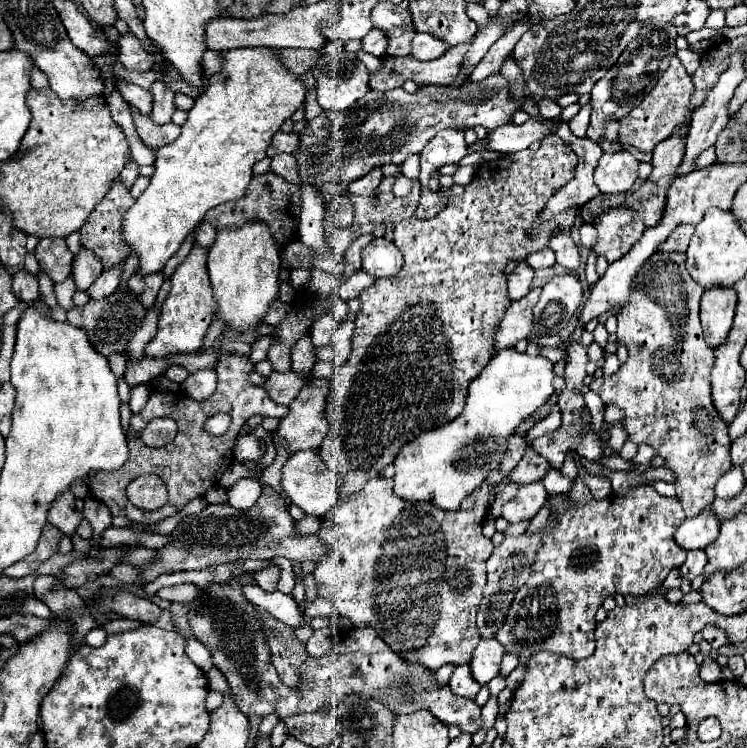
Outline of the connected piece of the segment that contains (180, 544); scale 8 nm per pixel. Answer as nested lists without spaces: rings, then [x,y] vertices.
[[[262,484],[262,496],[248,510],[236,510],[228,504],[210,504],[200,514],[186,516],[172,532],[172,542],[158,550],[160,560],[146,564],[140,570],[144,582],[152,582],[160,574],[180,570],[204,570],[206,566],[234,560],[272,560],[276,556],[284,556],[292,562],[303,562],[300,564],[302,574],[312,574],[315,564],[322,562],[328,554],[326,544],[318,536],[307,536],[317,533],[320,526],[321,520],[312,516],[305,516],[296,522],[288,514],[288,504],[284,498],[272,486]]]

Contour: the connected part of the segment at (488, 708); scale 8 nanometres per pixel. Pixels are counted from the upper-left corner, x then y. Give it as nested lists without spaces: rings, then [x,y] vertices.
[[[490,696],[488,702],[482,706],[482,722],[484,722],[484,730],[494,728],[494,722],[498,718],[498,698]]]

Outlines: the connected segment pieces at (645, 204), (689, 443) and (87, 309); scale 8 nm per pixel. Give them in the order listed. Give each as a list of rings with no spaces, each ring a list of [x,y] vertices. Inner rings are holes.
[[[678,126],[672,136],[668,136],[654,148],[652,152],[654,170],[648,182],[638,192],[628,194],[626,198],[626,208],[638,208],[642,212],[646,228],[654,228],[662,220],[666,194],[676,176],[678,166],[682,164],[684,150],[686,150],[686,128]]]
[[[668,254],[666,260],[646,260],[642,266],[640,266],[640,272],[636,274],[636,280],[634,280],[634,290],[632,290],[632,296],[626,304],[626,308],[620,310],[618,314],[618,330],[616,330],[616,336],[618,336],[618,342],[624,344],[628,348],[628,360],[626,364],[620,366],[620,370],[612,376],[602,376],[602,378],[596,378],[592,380],[590,384],[590,390],[596,392],[604,404],[614,404],[618,406],[622,412],[624,412],[624,420],[622,424],[626,426],[630,440],[636,442],[636,444],[650,444],[652,448],[658,450],[658,454],[666,460],[666,468],[670,468],[678,482],[676,482],[676,498],[680,500],[684,512],[688,518],[692,516],[698,516],[704,508],[708,508],[712,502],[714,502],[714,486],[718,482],[718,478],[722,474],[726,474],[730,470],[730,438],[728,438],[728,426],[722,424],[722,420],[718,420],[718,412],[714,412],[714,404],[710,400],[710,370],[714,366],[714,350],[712,346],[704,340],[704,334],[702,334],[702,326],[700,326],[700,298],[702,298],[702,292],[704,288],[700,288],[698,282],[692,280],[692,276],[686,272],[686,266],[684,266],[684,260],[686,256],[684,254]]]
[[[116,290],[114,296],[102,300],[102,302],[96,302],[96,300],[90,300],[86,306],[82,308],[72,308],[68,312],[68,322],[72,326],[78,326],[82,330],[86,330],[88,334],[88,340],[90,344],[94,346],[96,352],[100,352],[102,356],[110,356],[114,352],[124,352],[132,334],[138,330],[142,318],[144,318],[146,312],[142,312],[142,308],[138,308],[138,304],[134,304],[134,300],[130,300],[130,292],[120,292]]]

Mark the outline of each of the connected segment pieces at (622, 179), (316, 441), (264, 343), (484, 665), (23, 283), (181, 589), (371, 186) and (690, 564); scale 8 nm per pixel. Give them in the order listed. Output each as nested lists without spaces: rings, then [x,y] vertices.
[[[630,152],[604,154],[594,170],[594,182],[604,194],[626,194],[638,178],[638,166]]]
[[[318,378],[312,384],[306,384],[300,394],[290,402],[290,410],[288,414],[280,420],[278,428],[272,434],[278,434],[278,438],[288,446],[288,454],[296,454],[300,450],[316,450],[322,442],[322,436],[328,430],[326,424],[326,416],[322,416],[322,412],[326,412],[324,404],[326,404],[326,392],[328,392],[330,382],[326,378]]]
[[[262,336],[252,344],[252,352],[247,356],[255,366],[258,362],[266,359],[270,344],[274,342],[274,336]]]
[[[482,638],[478,648],[474,650],[474,658],[470,662],[474,678],[484,686],[492,678],[500,674],[500,662],[504,656],[504,646],[496,638]]]
[[[26,270],[18,272],[18,276],[14,276],[14,280],[12,280],[12,292],[16,294],[18,300],[22,300],[26,304],[38,300],[40,294],[38,294],[38,280],[36,280],[36,276],[28,274]]]
[[[178,584],[178,586],[168,586],[158,592],[158,598],[168,600],[168,602],[194,602],[196,596],[202,596],[194,584]]]
[[[374,168],[374,172],[350,182],[350,186],[346,188],[348,194],[352,196],[376,196],[376,188],[378,184],[382,182],[382,170],[380,168]]]
[[[698,550],[688,552],[686,562],[680,566],[680,576],[694,580],[696,576],[700,576],[704,572],[704,566],[706,566],[706,554],[704,552],[698,552]]]

